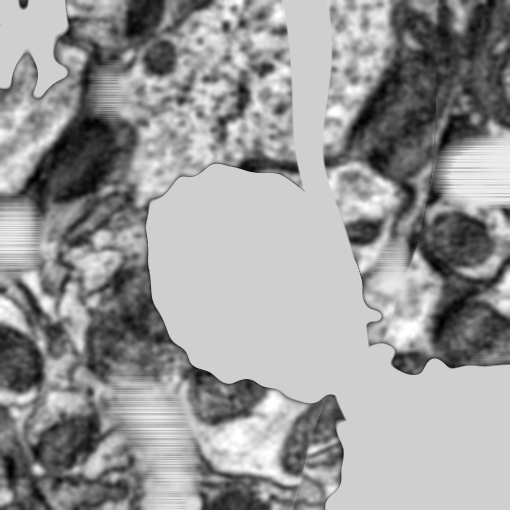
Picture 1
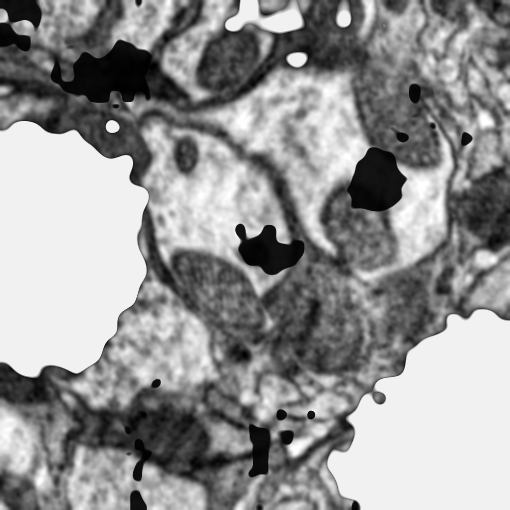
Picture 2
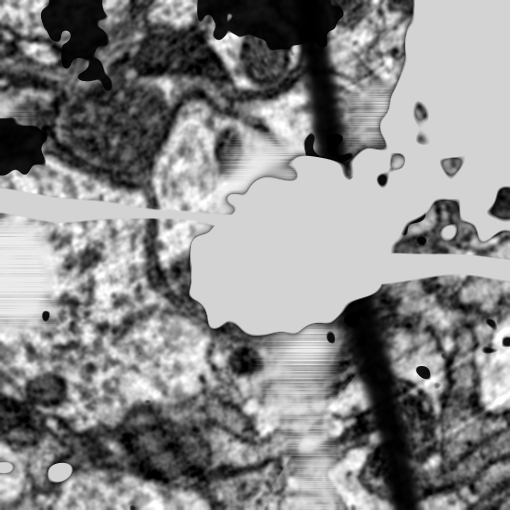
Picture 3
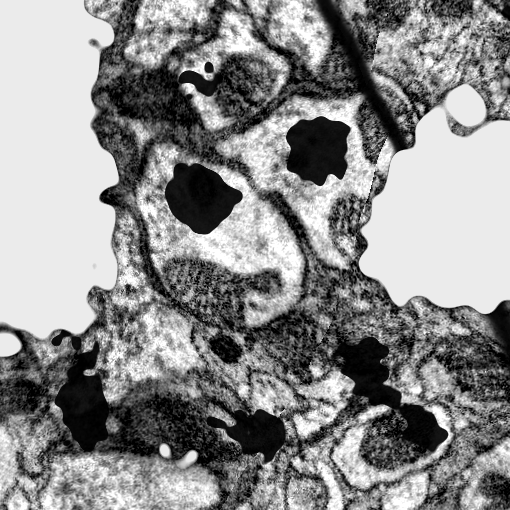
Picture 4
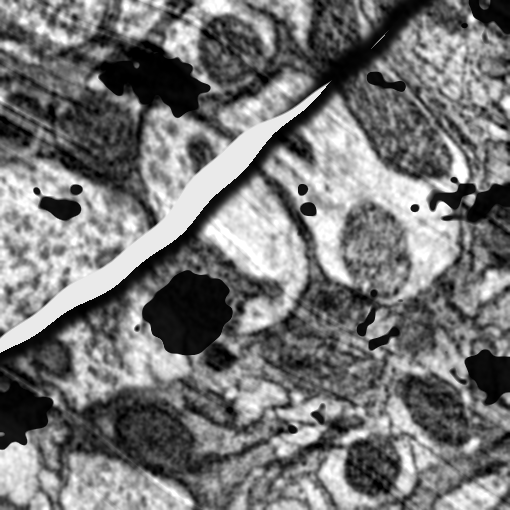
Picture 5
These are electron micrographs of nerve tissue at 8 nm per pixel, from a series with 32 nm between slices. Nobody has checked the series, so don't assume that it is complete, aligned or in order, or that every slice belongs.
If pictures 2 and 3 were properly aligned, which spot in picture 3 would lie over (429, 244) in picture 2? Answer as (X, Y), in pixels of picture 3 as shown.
(415, 230)

